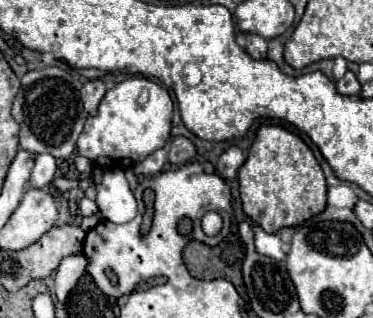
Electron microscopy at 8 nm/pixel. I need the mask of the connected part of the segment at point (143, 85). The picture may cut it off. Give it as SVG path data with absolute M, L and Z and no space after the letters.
M129 77L105 93L97 115L87 117L77 141L79 155L87 157L103 171L129 169L153 151L165 147L171 133L171 117L173 101L163 85L147 77Z

